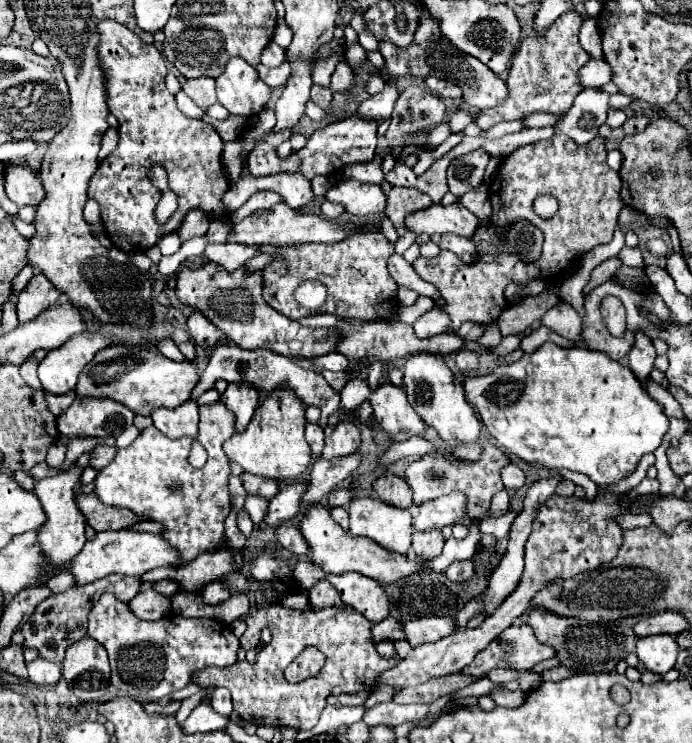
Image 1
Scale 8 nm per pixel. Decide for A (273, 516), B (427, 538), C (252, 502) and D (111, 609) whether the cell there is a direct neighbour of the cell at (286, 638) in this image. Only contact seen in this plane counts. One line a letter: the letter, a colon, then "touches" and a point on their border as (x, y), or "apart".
A: apart
B: apart
C: apart
D: touches (211, 666)

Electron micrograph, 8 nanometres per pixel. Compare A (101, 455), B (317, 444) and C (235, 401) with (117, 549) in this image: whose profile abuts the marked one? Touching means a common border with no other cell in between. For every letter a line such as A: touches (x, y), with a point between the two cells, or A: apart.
A: apart
B: apart
C: apart

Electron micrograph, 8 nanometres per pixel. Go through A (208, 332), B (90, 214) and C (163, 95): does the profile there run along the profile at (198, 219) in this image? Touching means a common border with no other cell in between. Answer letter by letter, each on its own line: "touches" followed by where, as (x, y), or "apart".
A: apart
B: apart
C: touches (187, 214)

